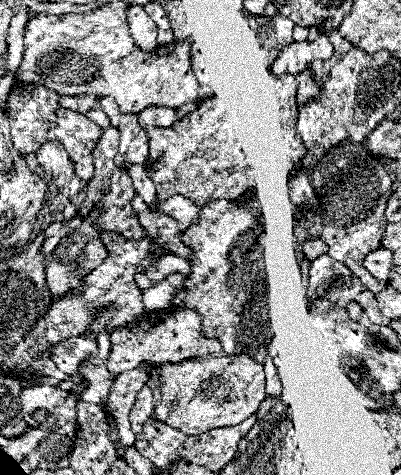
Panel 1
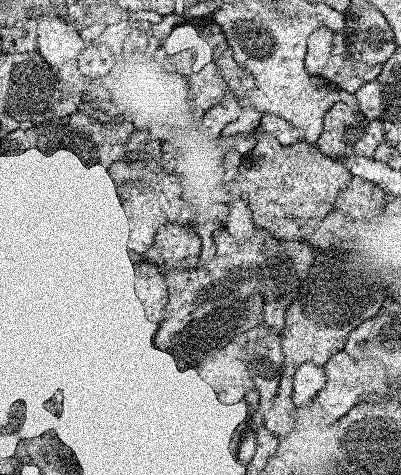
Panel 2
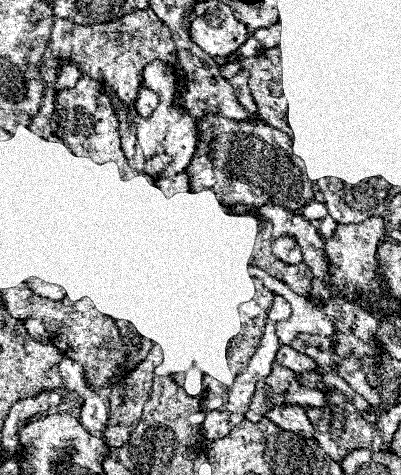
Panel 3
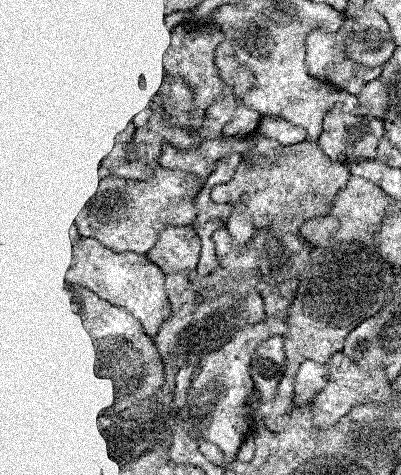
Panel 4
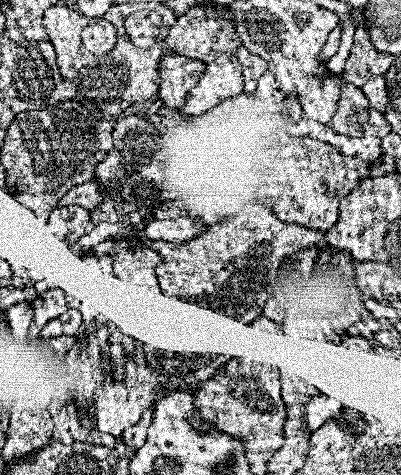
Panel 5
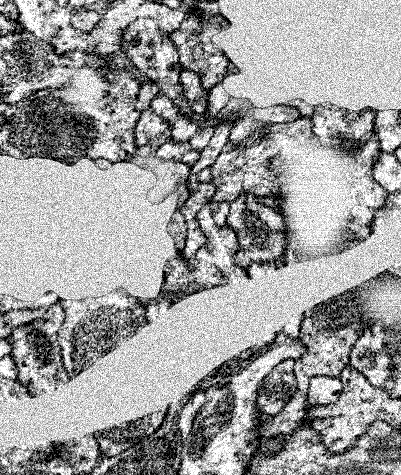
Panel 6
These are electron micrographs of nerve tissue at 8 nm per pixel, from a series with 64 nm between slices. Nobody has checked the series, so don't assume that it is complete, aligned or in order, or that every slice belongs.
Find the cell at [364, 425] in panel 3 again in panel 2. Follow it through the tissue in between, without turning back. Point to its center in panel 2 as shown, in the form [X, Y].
[356, 74]

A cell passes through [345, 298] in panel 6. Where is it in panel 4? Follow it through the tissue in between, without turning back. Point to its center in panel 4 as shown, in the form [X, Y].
[346, 282]

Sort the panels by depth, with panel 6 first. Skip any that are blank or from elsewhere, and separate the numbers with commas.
6, 4, 2, 1, 5, 3

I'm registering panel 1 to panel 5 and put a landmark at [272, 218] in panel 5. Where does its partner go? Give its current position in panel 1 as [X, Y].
[222, 210]

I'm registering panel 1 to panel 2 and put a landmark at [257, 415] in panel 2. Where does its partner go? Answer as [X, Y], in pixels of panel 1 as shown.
[370, 313]

